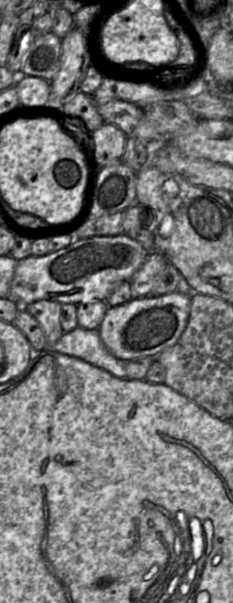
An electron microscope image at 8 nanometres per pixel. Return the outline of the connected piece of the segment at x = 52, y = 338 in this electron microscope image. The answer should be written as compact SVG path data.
M39 300L22 306L41 325L47 341L47 349L48 345L53 345L64 334L60 321L61 305L53 300Z

